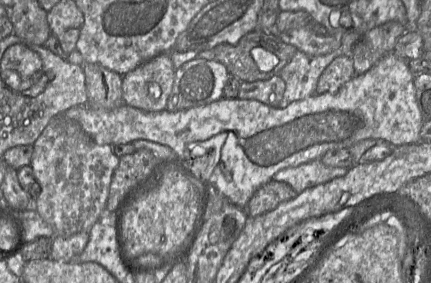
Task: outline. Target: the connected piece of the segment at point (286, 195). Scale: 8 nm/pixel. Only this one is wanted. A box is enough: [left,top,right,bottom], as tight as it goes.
[245,180,297,216]

